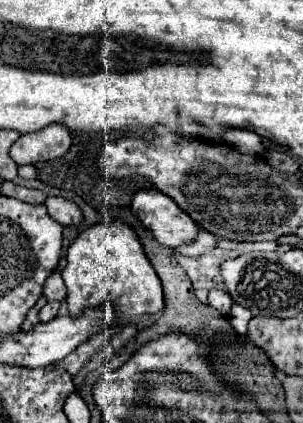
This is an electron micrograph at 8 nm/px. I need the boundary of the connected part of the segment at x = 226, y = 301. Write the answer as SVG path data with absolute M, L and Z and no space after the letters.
M211 290L209 292L209 306L217 308L221 314L229 314L229 308L233 306L233 300L231 300L229 292L225 292L225 290Z

